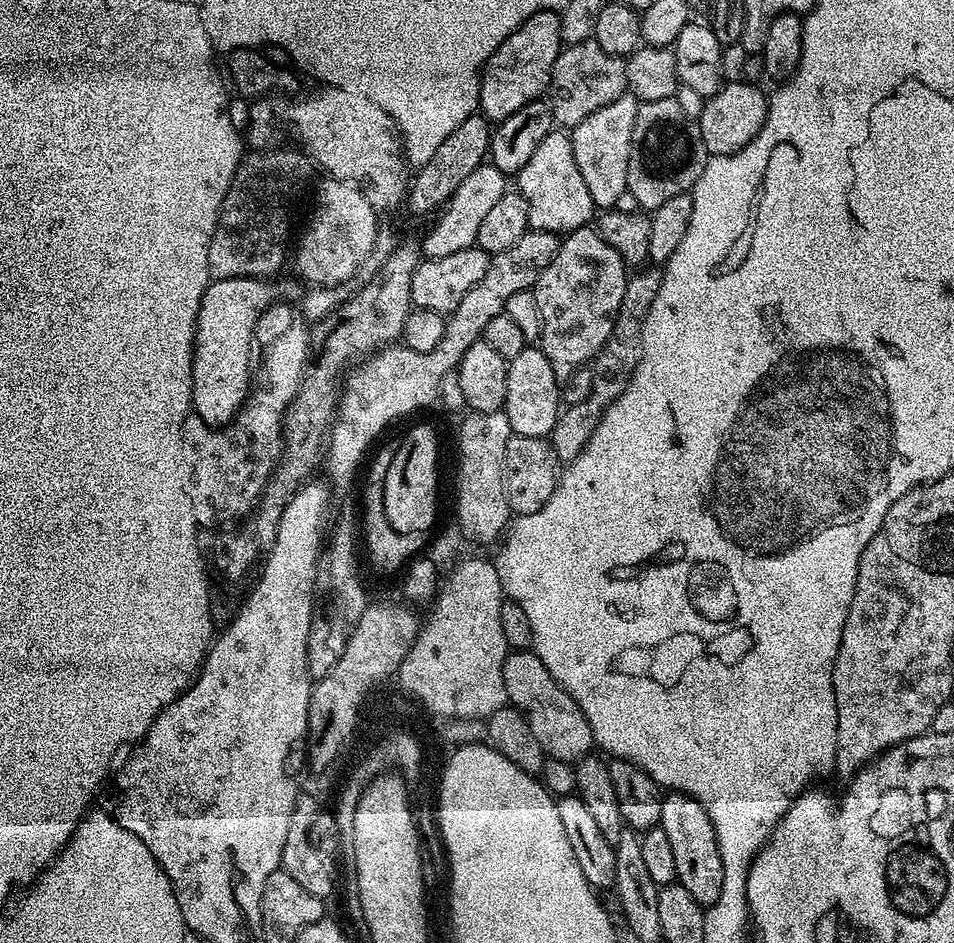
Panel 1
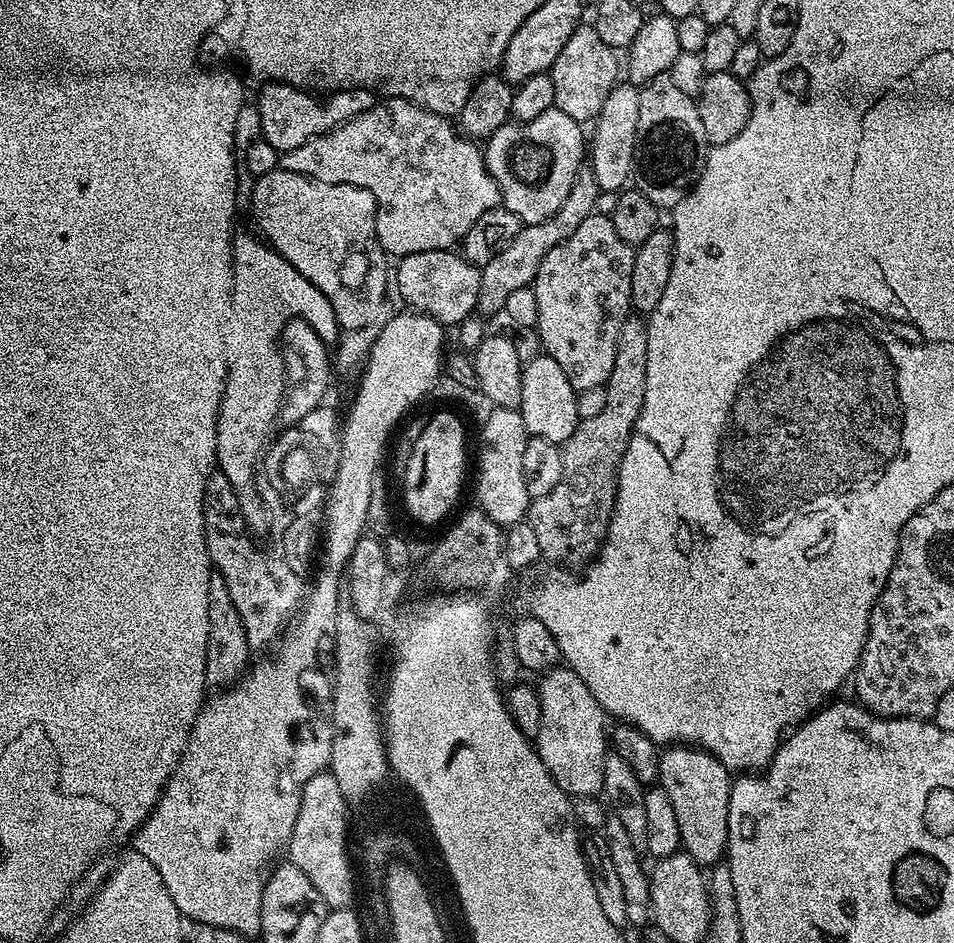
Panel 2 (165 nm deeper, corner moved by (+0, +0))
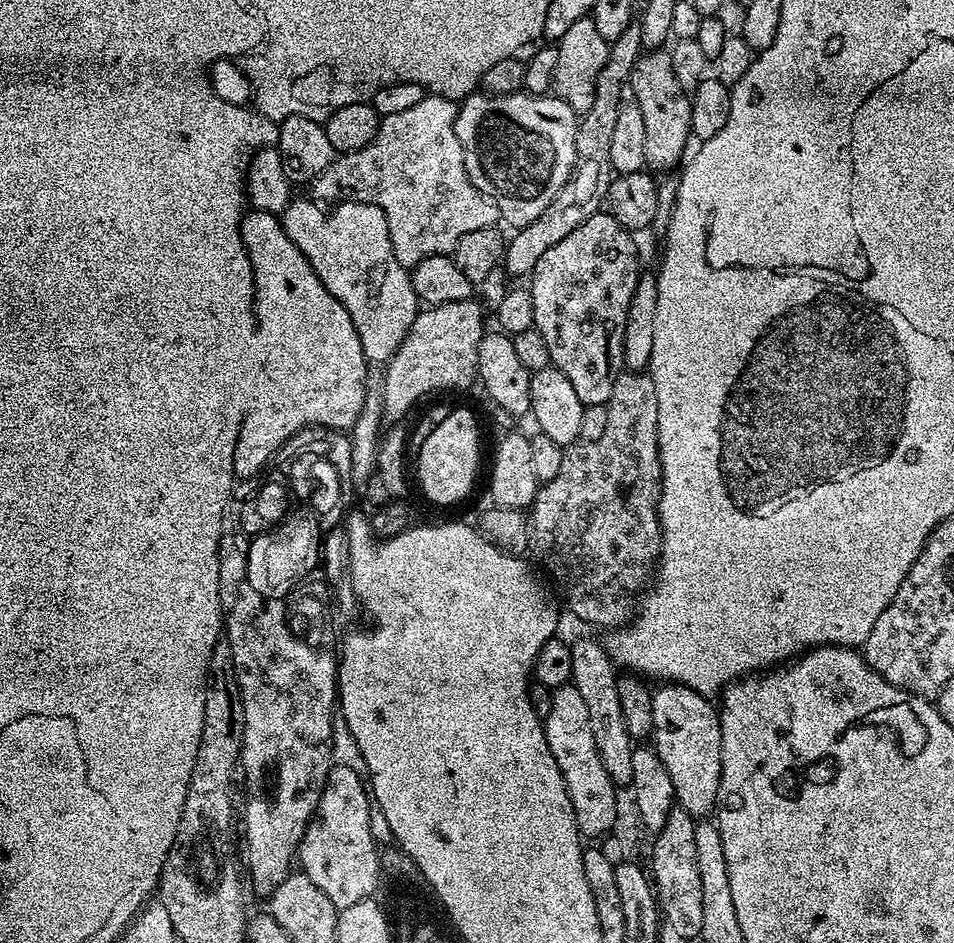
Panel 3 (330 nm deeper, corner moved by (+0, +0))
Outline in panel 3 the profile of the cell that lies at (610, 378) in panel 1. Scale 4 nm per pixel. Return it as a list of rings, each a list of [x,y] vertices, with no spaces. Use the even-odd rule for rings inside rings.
[[[624,370],[619,373],[614,382],[614,390],[610,394],[607,402],[608,418],[606,430],[602,433],[602,438],[594,442],[580,440],[575,444],[569,444],[564,448],[562,454],[562,467],[558,470],[558,475],[550,478],[550,482],[540,484],[536,490],[536,499],[530,505],[530,552],[540,559],[540,564],[548,568],[550,575],[556,579],[556,584],[560,587],[560,592],[564,595],[564,600],[568,603],[568,608],[580,620],[585,620],[588,624],[597,624],[600,628],[615,630],[625,623],[633,615],[634,600],[632,604],[631,596],[643,589],[649,583],[653,575],[653,565],[657,563],[660,555],[660,515],[657,506],[660,505],[660,443],[658,442],[658,394],[654,390],[654,382],[651,375],[644,372],[632,372]]]

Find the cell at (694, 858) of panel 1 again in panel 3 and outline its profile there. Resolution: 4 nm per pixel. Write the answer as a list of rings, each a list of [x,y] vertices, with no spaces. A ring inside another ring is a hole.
[[[664,682],[660,689],[652,692],[652,709],[654,710],[654,726],[651,739],[662,766],[666,766],[666,774],[670,774],[670,782],[674,782],[676,803],[693,818],[708,818],[717,811],[720,799],[720,775],[722,774],[722,730],[720,729],[720,712],[712,705],[713,701],[700,692],[690,690],[685,684]]]

